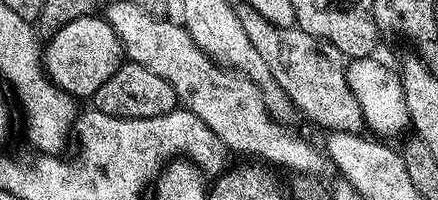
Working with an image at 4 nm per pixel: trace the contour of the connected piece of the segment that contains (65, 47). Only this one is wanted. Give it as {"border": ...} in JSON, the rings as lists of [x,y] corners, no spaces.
{"border":[[[107,17],[79,18],[51,35],[43,47],[44,67],[56,86],[77,100],[91,99],[125,61],[124,45]]]}

